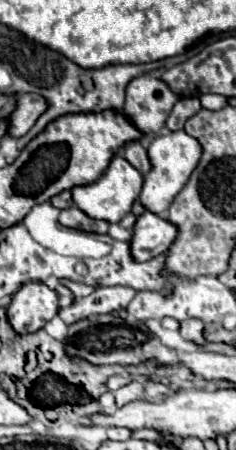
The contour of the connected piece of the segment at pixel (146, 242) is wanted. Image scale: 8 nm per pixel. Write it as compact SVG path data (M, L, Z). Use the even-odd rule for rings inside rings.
M146 211L138 217L132 235L132 255L136 261L148 261L166 253L178 235L178 227L168 219Z

